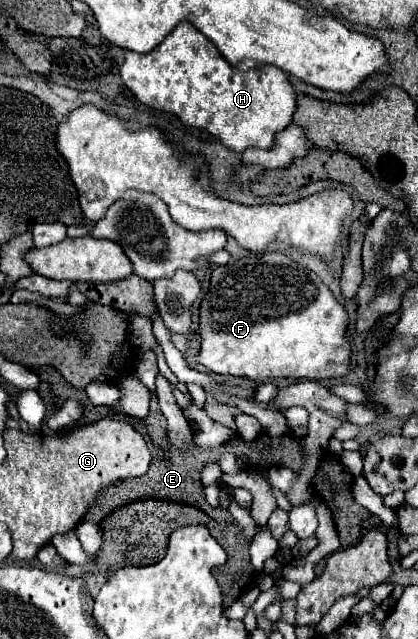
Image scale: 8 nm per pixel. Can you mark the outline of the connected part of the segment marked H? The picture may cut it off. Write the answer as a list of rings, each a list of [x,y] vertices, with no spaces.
[[[181,22],[157,48],[147,54],[139,54],[133,50],[125,50],[125,60],[121,66],[121,78],[129,90],[147,106],[163,112],[171,112],[179,116],[179,120],[187,126],[203,128],[217,136],[227,148],[235,150],[241,158],[245,148],[269,148],[273,146],[275,132],[287,128],[291,124],[291,116],[295,112],[295,90],[289,84],[289,78],[277,66],[265,64],[249,70],[233,68],[219,50],[191,24]]]

